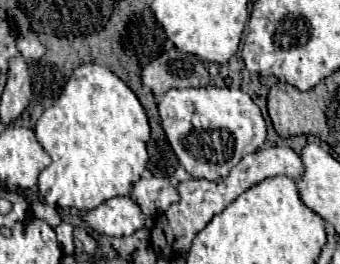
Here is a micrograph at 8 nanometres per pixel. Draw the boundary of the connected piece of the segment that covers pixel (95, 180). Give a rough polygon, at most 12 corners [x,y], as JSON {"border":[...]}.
{"border":[[80,64],[34,132],[44,200],[128,196],[150,126],[114,72]]}

